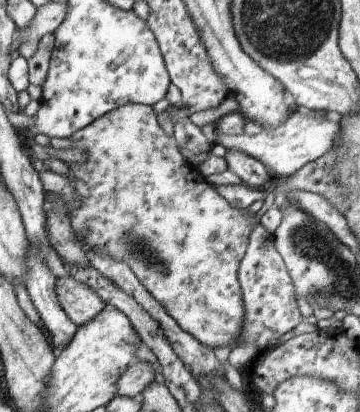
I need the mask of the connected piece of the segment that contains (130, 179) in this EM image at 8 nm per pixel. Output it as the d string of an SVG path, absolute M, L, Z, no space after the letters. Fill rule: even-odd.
M127 103L118 106L109 112L96 118L91 124L85 128L75 131L69 137L71 140L71 148L79 148L87 154L87 158L78 164L64 162L69 168L70 175L65 175L73 188L75 188L75 202L73 204L64 200L63 195L56 193L47 193L49 201L57 201L62 204L64 212L68 215L68 221L72 232L78 234L84 242L85 248L90 247L93 251L100 251L108 254L109 257L116 261L125 263L131 272L139 279L139 282L147 289L156 301L160 302L165 312L177 324L190 335L195 337L201 344L209 348L219 348L222 346L231 346L233 348L236 338L239 336L243 324L244 306L242 303L242 292L239 281L237 280L237 269L239 268L240 260L245 254L250 234L255 230L255 227L260 224L260 221L255 217L255 213L251 213L249 209L239 209L231 206L231 204L221 197L214 188L206 181L205 176L197 170L196 167L186 163L186 158L183 157L179 144L175 137L170 136L164 129L161 128L157 121L155 109L152 106L143 103ZM82 230L89 230L85 235Z

